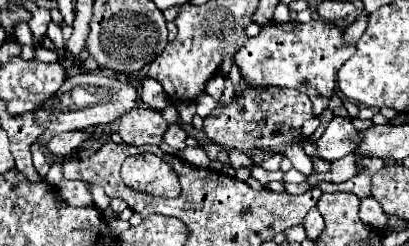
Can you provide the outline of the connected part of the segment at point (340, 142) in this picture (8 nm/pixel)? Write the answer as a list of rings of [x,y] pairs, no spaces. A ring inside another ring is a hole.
[[[333,116],[333,120],[329,122],[325,134],[317,140],[317,144],[311,144],[309,140],[303,142],[303,148],[309,156],[321,156],[329,162],[343,158],[351,152],[351,148],[355,148],[355,144],[351,144],[351,136],[355,136],[357,128],[351,126],[347,128],[347,118],[343,116]]]

